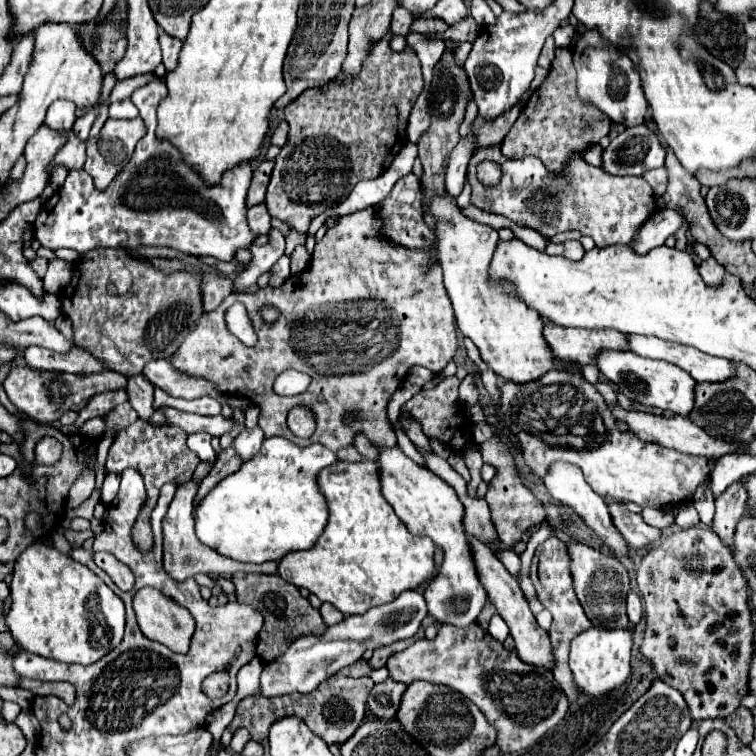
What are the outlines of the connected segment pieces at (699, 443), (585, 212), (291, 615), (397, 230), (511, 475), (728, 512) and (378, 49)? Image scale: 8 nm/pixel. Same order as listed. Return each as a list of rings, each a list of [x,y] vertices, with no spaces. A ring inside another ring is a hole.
[[[606,402],[606,406],[610,406],[610,414],[614,414],[614,420],[620,424],[626,424],[628,430],[632,434],[638,434],[638,438],[642,438],[644,442],[656,442],[660,446],[668,446],[674,448],[678,452],[690,454],[690,456],[704,456],[704,458],[720,458],[726,454],[736,452],[738,442],[726,442],[720,438],[710,436],[708,432],[704,432],[700,426],[692,424],[688,418],[682,416],[674,416],[674,418],[664,418],[652,412],[640,412],[640,410],[622,410],[622,406],[618,406],[618,402]]]
[[[500,144],[484,146],[478,148],[470,158],[468,182],[472,186],[474,206],[486,212],[506,216],[520,226],[542,232],[542,236],[546,238],[552,238],[558,232],[578,230],[584,236],[590,236],[598,248],[610,244],[628,244],[634,236],[634,230],[642,226],[654,212],[654,194],[644,176],[638,178],[612,176],[606,174],[604,170],[590,166],[578,154],[570,158],[566,174],[550,174],[550,170],[546,170],[546,166],[542,166],[542,162],[538,162],[538,158],[534,156],[526,156],[520,160],[506,160],[500,154]],[[486,156],[492,156],[496,162],[502,164],[504,174],[496,188],[484,188],[476,180],[476,166]],[[552,182],[558,182],[558,186],[554,186]]]
[[[236,572],[232,574],[238,602],[254,606],[264,616],[264,626],[258,638],[256,656],[264,662],[272,662],[278,658],[278,654],[286,652],[286,646],[294,642],[294,638],[300,638],[302,634],[322,634],[328,626],[324,624],[320,612],[310,606],[310,602],[300,594],[296,586],[280,578],[278,574],[266,576],[266,574],[248,574],[248,572]]]
[[[408,174],[404,178],[400,178],[392,192],[388,194],[388,198],[384,198],[380,202],[382,210],[382,218],[384,218],[384,236],[388,236],[390,240],[394,240],[396,244],[402,244],[406,248],[416,248],[416,250],[430,250],[432,242],[434,242],[434,232],[424,224],[422,216],[422,190],[420,190],[420,182],[414,174]]]
[[[490,438],[488,442],[482,444],[482,454],[484,454],[484,462],[488,464],[494,464],[494,468],[498,470],[498,474],[494,476],[494,480],[490,482],[488,486],[488,492],[486,492],[486,502],[490,506],[490,512],[492,512],[492,522],[498,530],[498,536],[500,540],[510,548],[512,544],[520,542],[522,536],[538,526],[540,522],[546,520],[546,512],[540,504],[540,500],[522,484],[518,472],[516,472],[516,466],[514,466],[514,460],[512,456],[508,456],[506,448],[502,442],[498,442],[496,438]]]
[[[746,476],[740,480],[732,482],[718,498],[716,498],[716,516],[712,530],[722,538],[722,542],[732,542],[734,528],[744,512],[744,504],[748,500],[748,490],[746,490]]]
[[[388,30],[382,42],[370,46],[370,56],[358,76],[350,78],[340,72],[312,98],[306,90],[284,108],[290,134],[274,162],[266,208],[272,218],[286,222],[300,234],[306,234],[312,218],[344,202],[360,180],[384,174],[408,140],[408,116],[422,94],[424,78],[416,52],[412,48],[394,52],[390,48],[392,36]]]

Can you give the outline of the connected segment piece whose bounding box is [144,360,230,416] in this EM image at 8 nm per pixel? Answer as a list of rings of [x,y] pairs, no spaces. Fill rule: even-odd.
[[[152,360],[144,368],[144,376],[158,388],[162,388],[166,394],[174,398],[184,398],[184,400],[196,400],[202,396],[216,398],[222,404],[221,414],[230,416],[230,406],[228,406],[228,396],[218,394],[214,390],[212,382],[206,382],[206,378],[186,378],[186,374],[178,374],[174,366],[170,366],[168,360]]]

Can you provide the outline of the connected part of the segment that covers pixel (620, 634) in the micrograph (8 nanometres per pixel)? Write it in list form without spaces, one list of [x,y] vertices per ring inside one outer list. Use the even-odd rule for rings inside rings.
[[[590,628],[578,634],[570,644],[570,670],[578,690],[586,696],[606,696],[616,692],[630,676],[630,650],[632,632],[628,630]]]

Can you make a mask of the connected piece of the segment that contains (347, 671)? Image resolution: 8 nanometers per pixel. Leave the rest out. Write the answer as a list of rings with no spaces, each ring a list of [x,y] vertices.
[[[362,658],[351,666],[338,671],[334,676],[343,674],[345,676],[352,676],[353,678],[360,678],[368,676],[371,671],[372,669],[368,666],[368,661]]]

